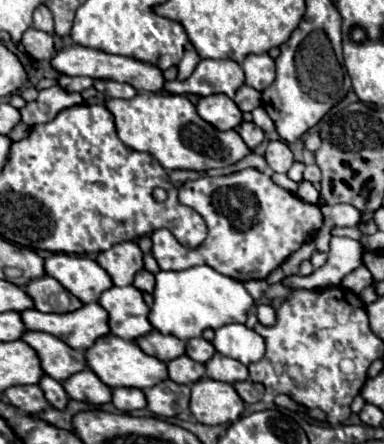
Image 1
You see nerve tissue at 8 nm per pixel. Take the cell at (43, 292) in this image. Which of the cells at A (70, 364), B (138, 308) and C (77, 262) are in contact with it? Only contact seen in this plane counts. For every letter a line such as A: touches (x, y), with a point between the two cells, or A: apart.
A: apart
B: apart
C: touches (65, 288)

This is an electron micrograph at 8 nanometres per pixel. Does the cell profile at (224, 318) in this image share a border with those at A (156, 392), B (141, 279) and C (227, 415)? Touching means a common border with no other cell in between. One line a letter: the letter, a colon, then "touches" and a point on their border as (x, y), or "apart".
A: apart
B: touches (153, 283)
C: apart

